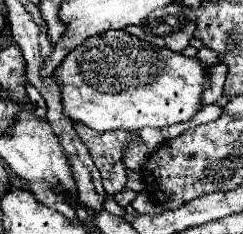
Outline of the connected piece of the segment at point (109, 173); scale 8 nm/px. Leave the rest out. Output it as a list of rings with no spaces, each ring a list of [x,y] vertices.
[[[84,124],[74,126],[82,142],[88,146],[90,156],[94,158],[96,168],[102,174],[104,188],[110,196],[120,192],[126,184],[126,170],[122,164],[122,150],[136,138],[132,132],[104,132],[96,134],[96,130],[88,130]]]

